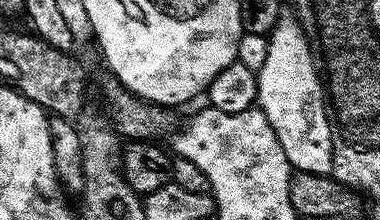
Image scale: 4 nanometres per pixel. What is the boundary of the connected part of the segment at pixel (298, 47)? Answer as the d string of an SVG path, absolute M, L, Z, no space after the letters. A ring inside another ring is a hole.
M281 16L279 21L267 34L268 54L266 63L262 63L256 74L256 100L258 108L266 115L270 127L278 135L278 143L282 143L282 151L286 151L286 159L292 162L293 170L301 173L331 174L332 171L332 122L330 109L326 104L326 90L322 80L321 70L318 68L317 58L314 56L313 46L308 44L308 36L295 16Z

